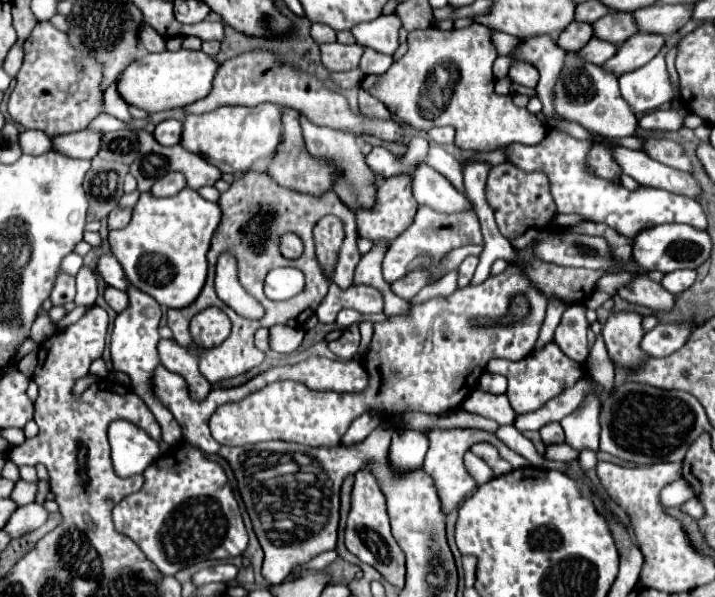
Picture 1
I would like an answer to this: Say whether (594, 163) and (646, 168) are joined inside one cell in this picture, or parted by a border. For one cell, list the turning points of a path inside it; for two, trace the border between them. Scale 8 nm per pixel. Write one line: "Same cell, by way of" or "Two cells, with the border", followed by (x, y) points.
Two cells, with the border (596, 144), (602, 145), (603, 147), (605, 147), (605, 149), (608, 149), (612, 153), (613, 159), (617, 162), (618, 168), (622, 169), (622, 173)

